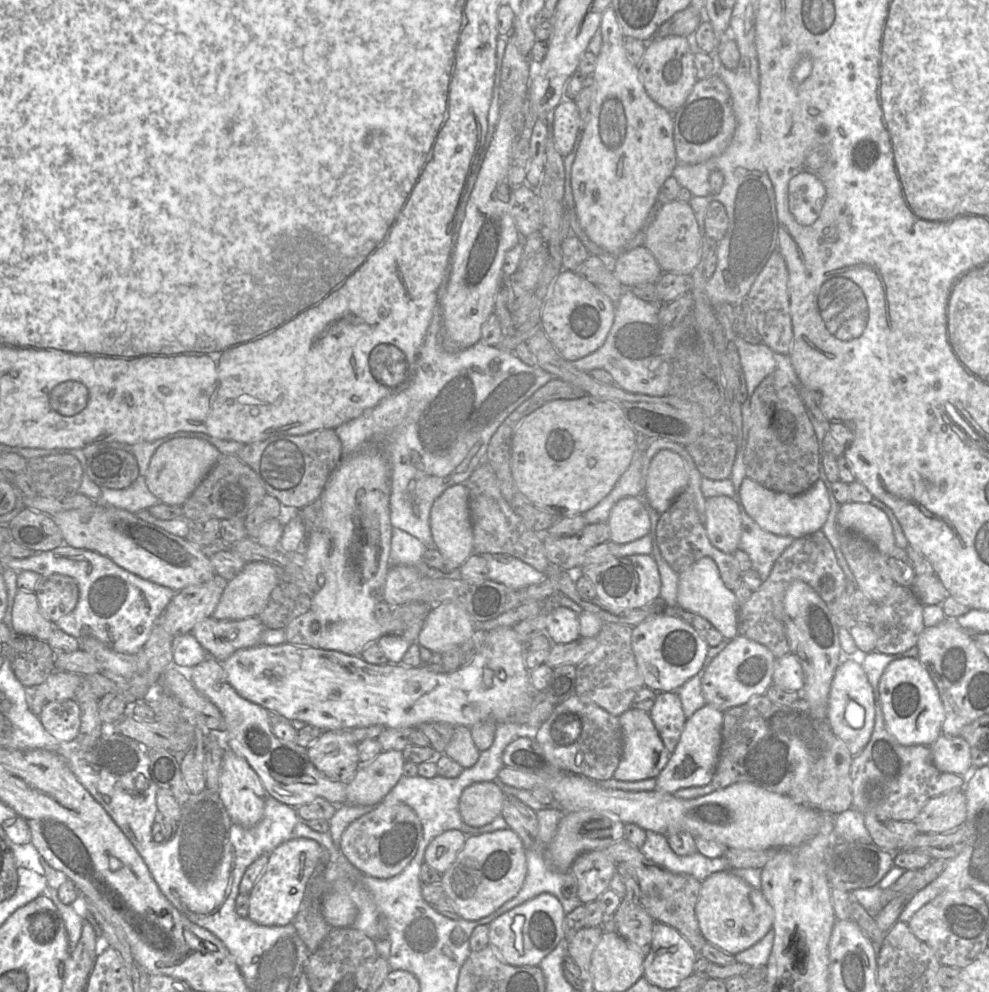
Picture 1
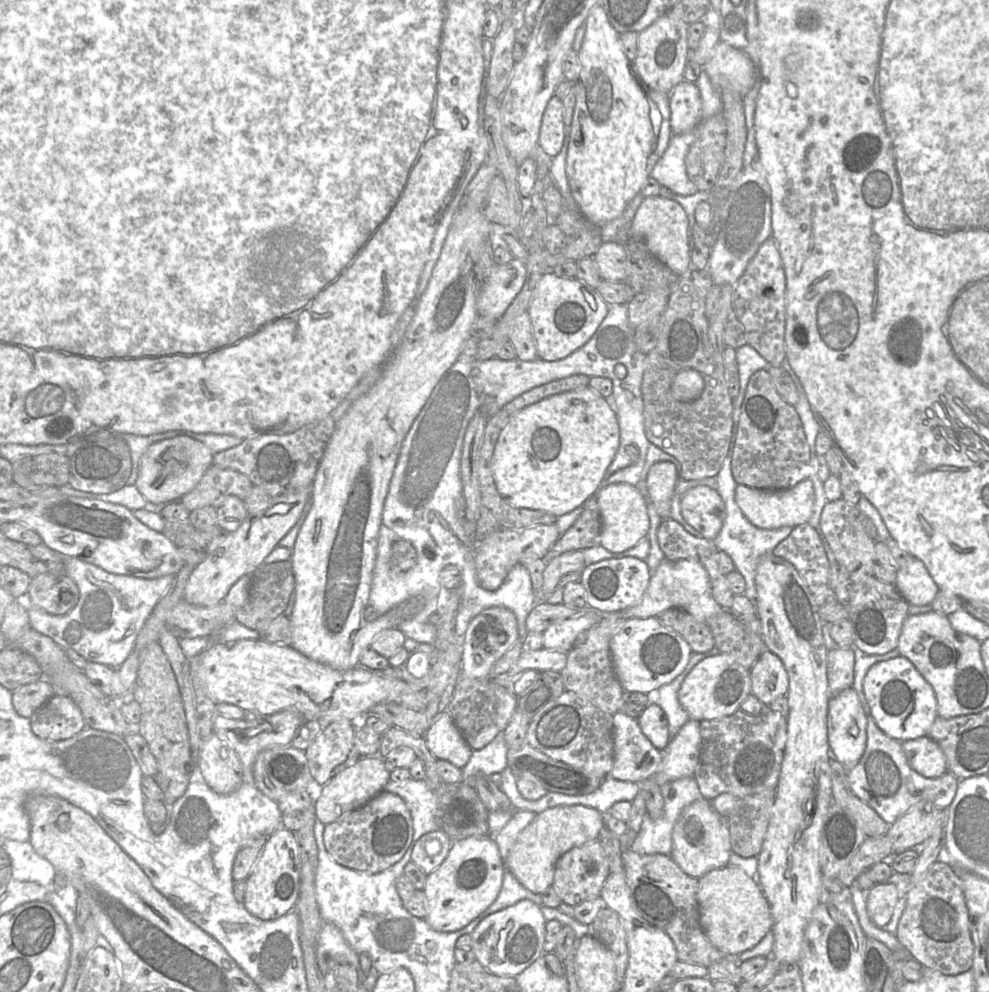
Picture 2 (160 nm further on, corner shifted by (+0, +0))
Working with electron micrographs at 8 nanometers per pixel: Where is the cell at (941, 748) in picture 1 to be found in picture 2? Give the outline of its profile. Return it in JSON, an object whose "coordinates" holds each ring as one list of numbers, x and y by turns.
{"coordinates":[[928,736,902,742,910,767,926,778,947,773,946,757,939,745]]}

